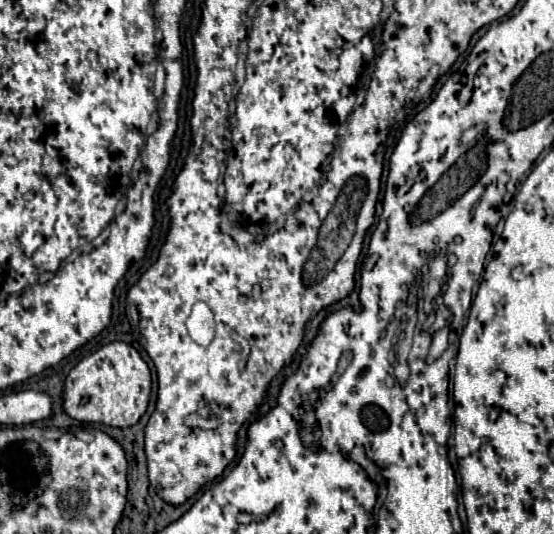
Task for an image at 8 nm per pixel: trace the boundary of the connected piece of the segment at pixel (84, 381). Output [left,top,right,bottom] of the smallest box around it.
[64,341,152,427]

